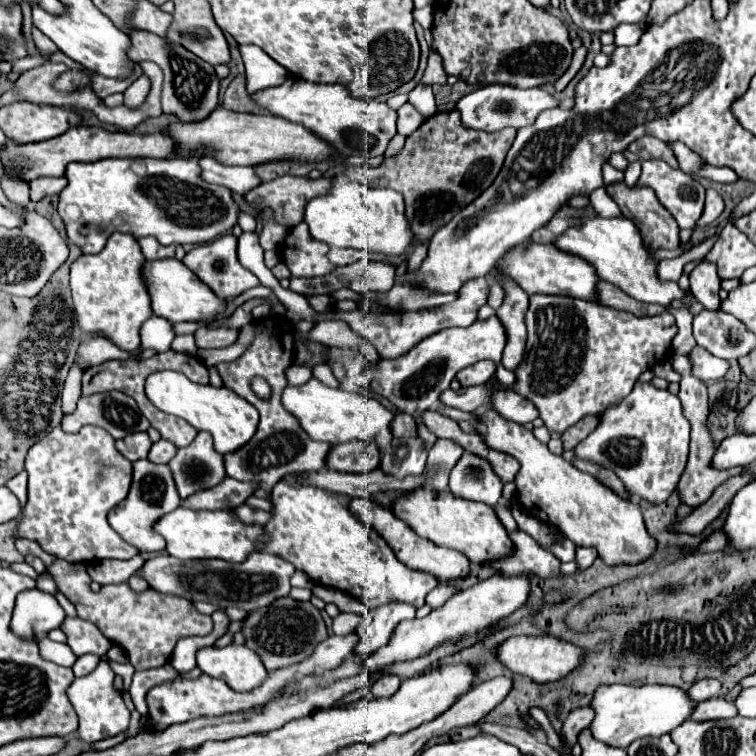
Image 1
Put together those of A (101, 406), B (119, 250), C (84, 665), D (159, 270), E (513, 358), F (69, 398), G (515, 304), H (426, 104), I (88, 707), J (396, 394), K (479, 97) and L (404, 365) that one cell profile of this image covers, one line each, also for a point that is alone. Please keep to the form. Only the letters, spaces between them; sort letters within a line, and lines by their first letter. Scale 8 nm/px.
A
B
C
D
E G
F
H
I
J L
K

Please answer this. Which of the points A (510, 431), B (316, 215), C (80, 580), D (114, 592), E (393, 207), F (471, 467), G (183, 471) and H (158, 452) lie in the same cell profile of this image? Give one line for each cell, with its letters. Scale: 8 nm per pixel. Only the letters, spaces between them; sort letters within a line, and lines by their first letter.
A
B E
C D
F
G
H

